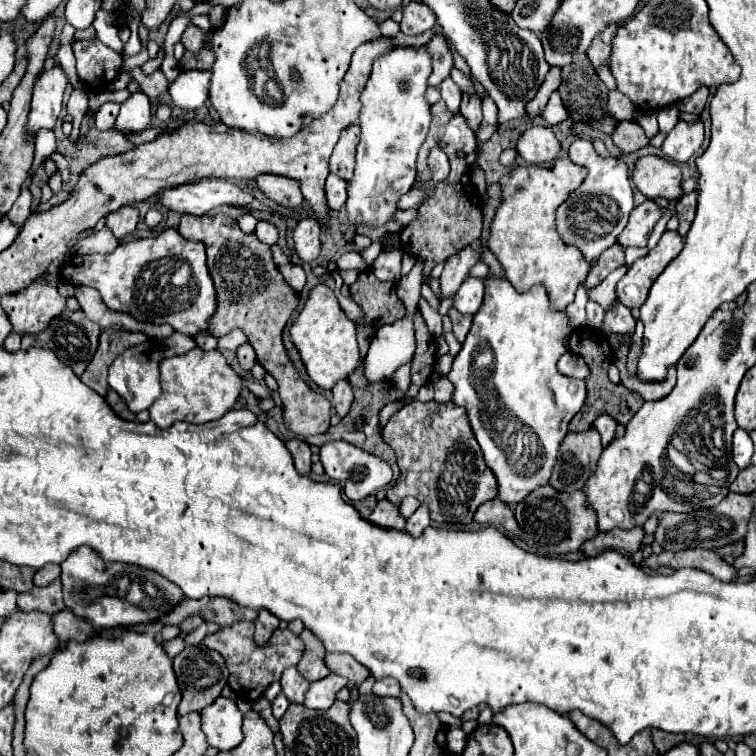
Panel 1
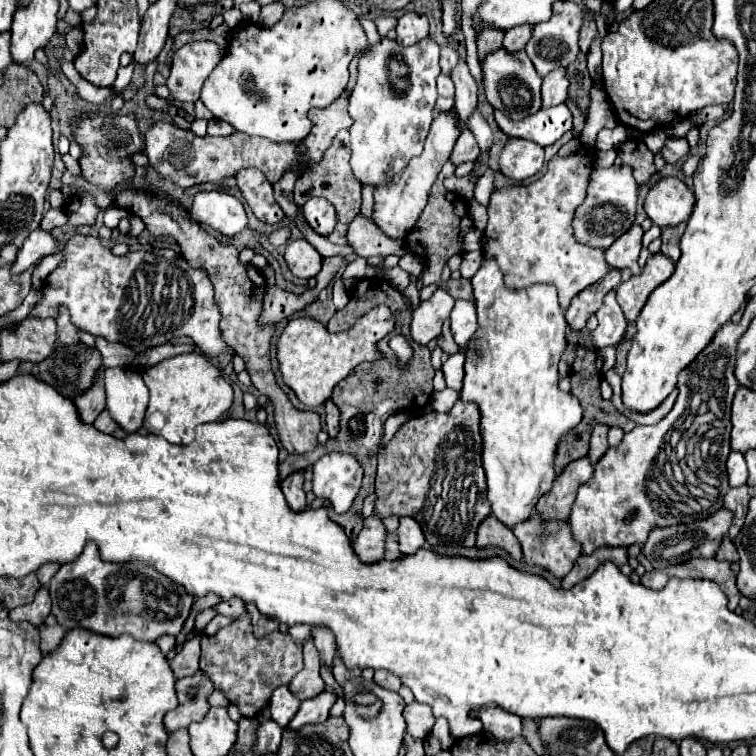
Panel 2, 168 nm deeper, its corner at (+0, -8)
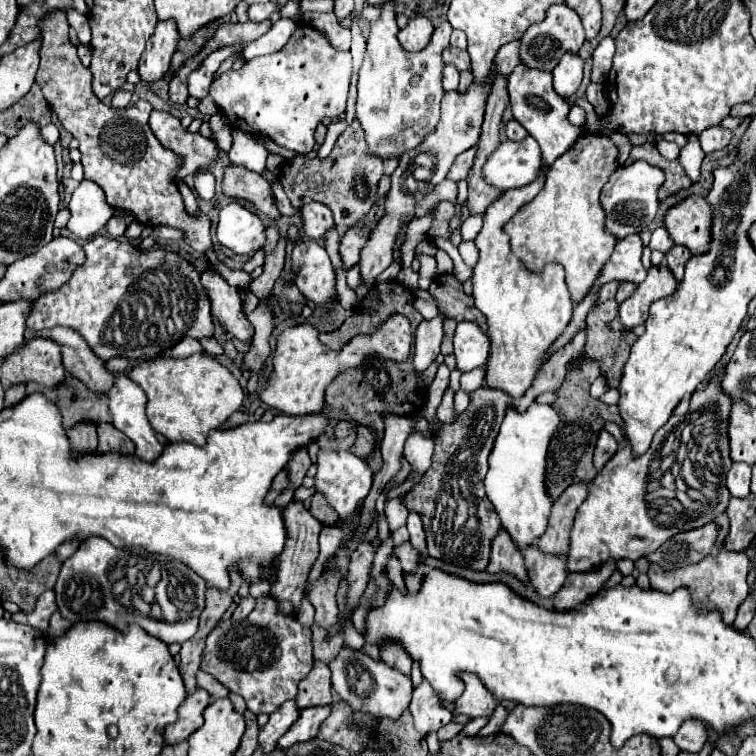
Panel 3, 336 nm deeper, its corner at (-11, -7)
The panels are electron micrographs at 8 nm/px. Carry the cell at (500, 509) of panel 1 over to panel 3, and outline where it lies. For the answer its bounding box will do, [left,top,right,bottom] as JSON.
[489,529,527,583]

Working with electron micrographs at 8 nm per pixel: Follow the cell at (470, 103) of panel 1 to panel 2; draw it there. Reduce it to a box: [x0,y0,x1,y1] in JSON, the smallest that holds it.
[452,62,478,120]

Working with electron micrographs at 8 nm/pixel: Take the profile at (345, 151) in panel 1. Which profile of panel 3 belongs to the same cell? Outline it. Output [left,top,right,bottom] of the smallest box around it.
[277,119,383,227]

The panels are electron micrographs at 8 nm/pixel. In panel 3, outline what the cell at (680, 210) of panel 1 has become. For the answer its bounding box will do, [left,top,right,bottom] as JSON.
[665,245,691,283]

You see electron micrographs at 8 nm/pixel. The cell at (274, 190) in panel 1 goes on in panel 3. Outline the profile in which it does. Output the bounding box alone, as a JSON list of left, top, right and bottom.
[223,165,279,219]

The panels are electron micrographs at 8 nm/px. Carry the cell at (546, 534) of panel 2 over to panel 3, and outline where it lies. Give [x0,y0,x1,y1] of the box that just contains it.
[523,545,567,597]

